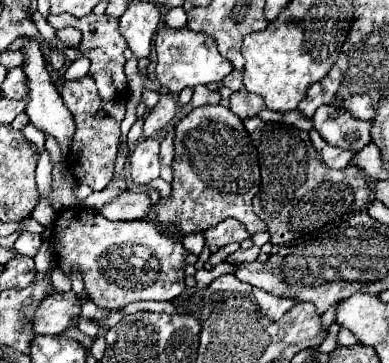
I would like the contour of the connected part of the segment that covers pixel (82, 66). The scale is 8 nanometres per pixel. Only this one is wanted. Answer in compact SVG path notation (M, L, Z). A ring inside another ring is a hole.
M83 56L77 58L75 62L71 62L71 64L67 66L67 70L65 70L65 74L63 74L63 80L55 82L55 88L59 90L61 84L67 82L67 80L79 80L79 78L83 78L83 76L87 74L87 70L89 70L89 60L83 58Z

